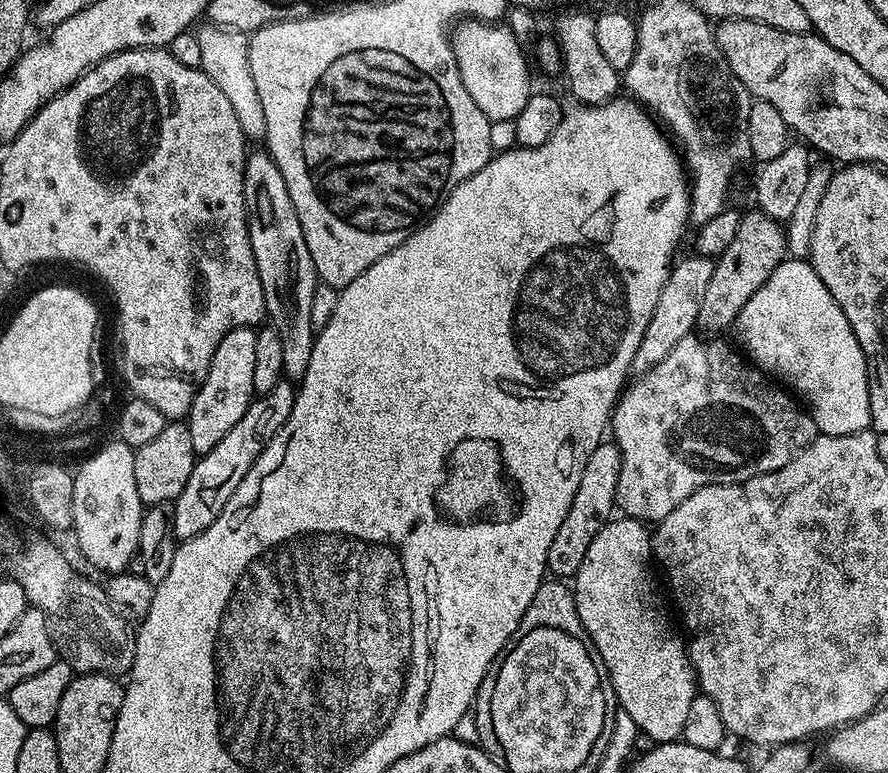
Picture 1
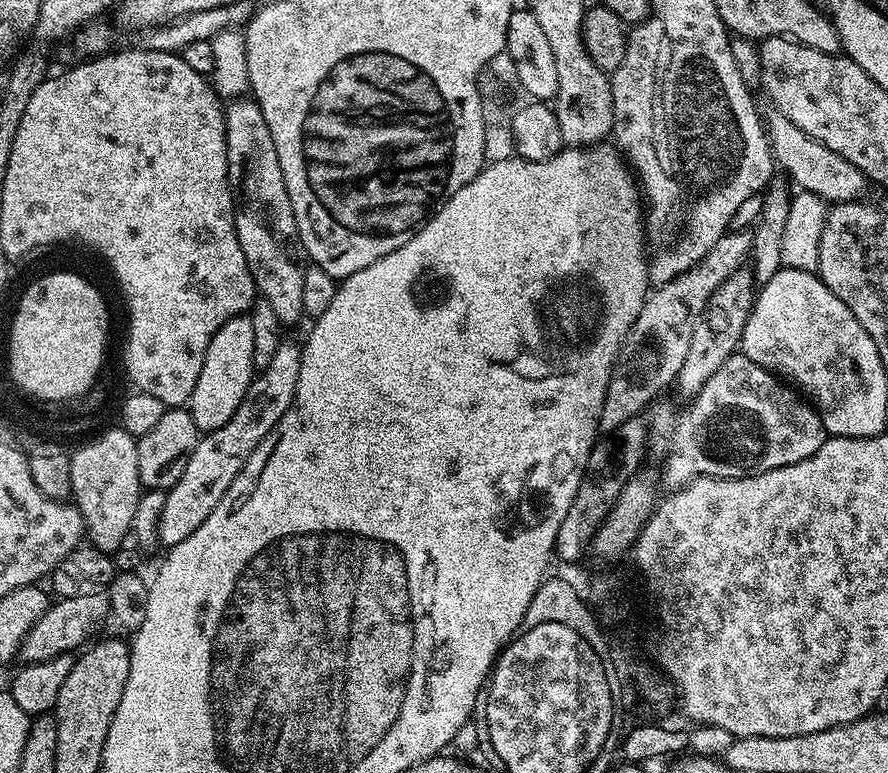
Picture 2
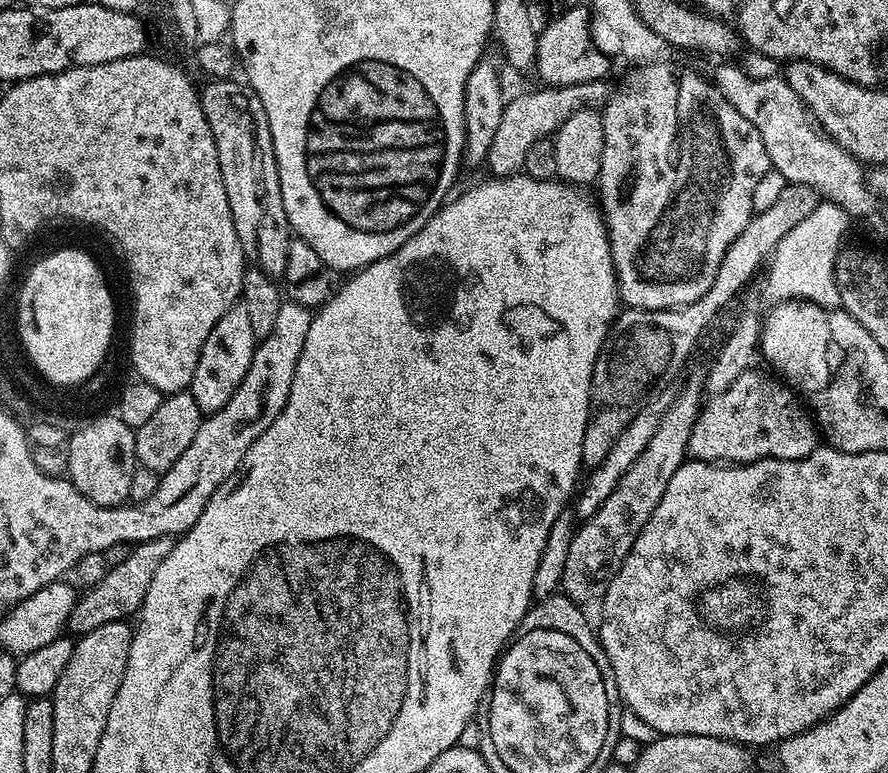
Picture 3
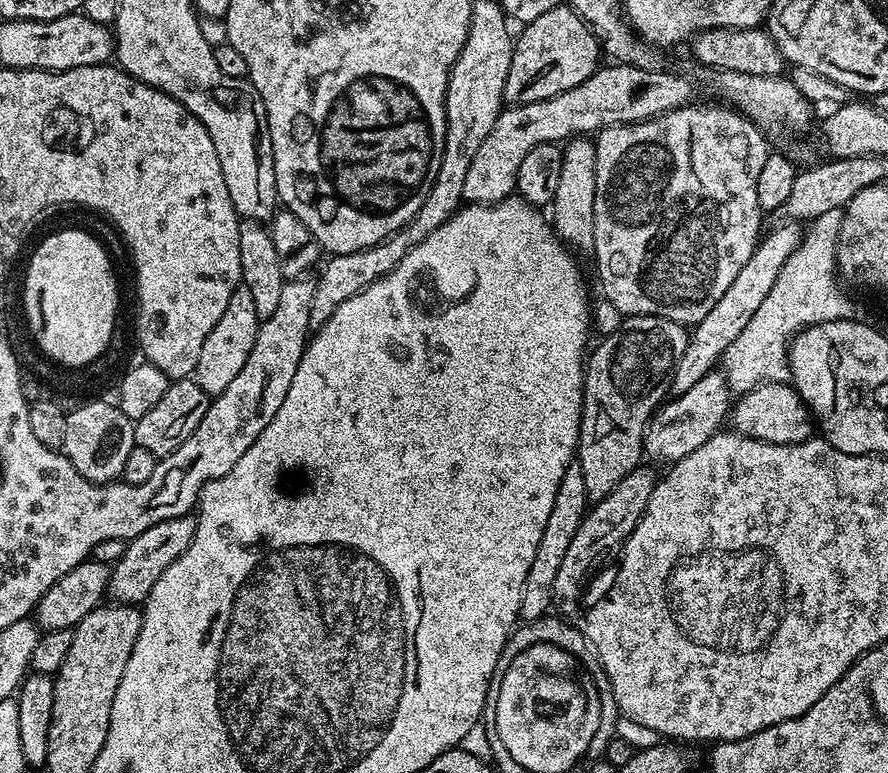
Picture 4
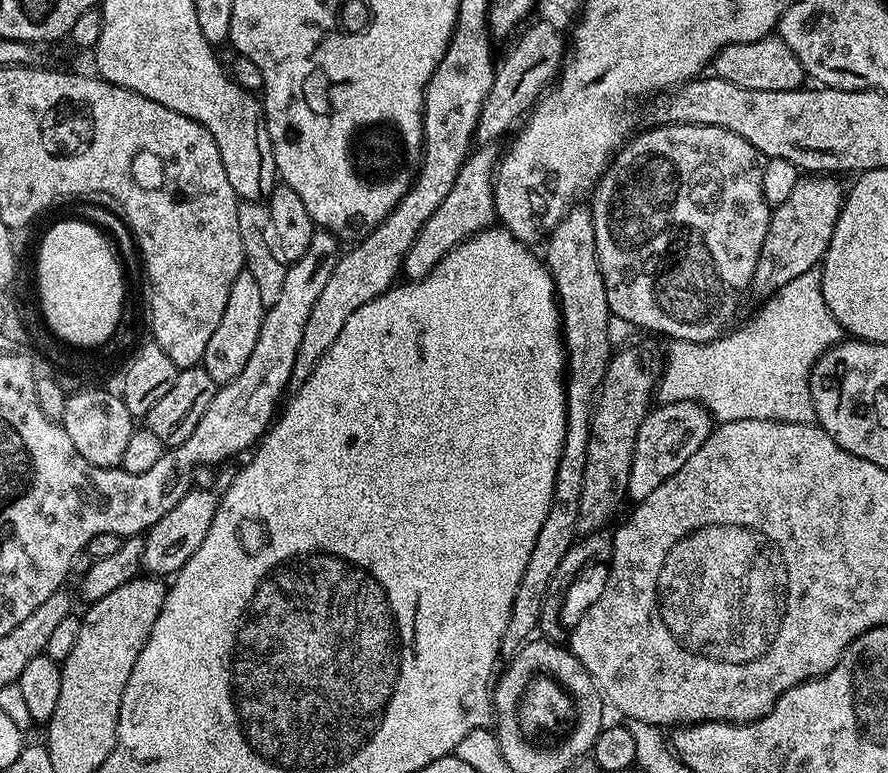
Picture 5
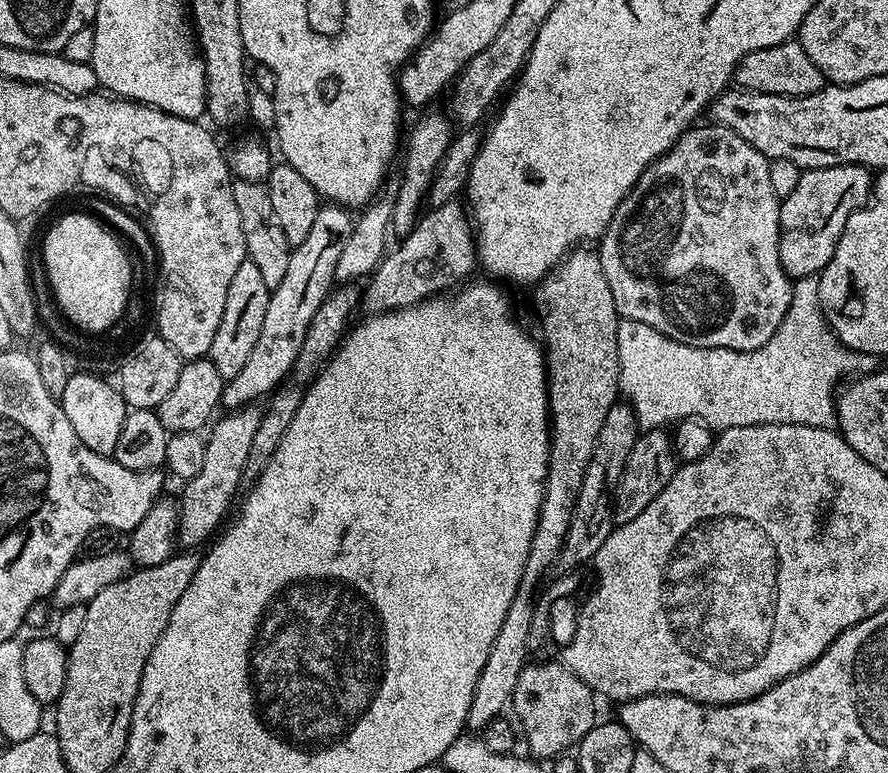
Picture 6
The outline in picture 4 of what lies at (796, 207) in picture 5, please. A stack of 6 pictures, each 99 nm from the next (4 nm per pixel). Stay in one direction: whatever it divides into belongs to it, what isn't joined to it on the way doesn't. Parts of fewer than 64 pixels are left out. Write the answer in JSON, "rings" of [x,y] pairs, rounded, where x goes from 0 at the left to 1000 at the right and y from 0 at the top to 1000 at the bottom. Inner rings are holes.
{"rings":[[[896,287],[880,288],[880,295],[874,295],[869,301],[861,304],[852,316],[849,329],[845,329],[845,339],[831,349],[831,360],[822,365],[822,375],[804,391],[804,401],[791,411],[776,428],[775,441],[773,442],[773,458],[764,468],[764,473],[757,485],[757,501],[755,503],[757,512],[767,512],[777,505],[777,499],[783,499],[797,481],[803,480],[814,467],[818,453],[831,432],[836,432],[837,424],[845,418],[845,411],[854,396],[858,396],[858,389],[863,380],[867,380],[867,370],[872,370],[872,364],[876,361],[876,354],[881,354],[881,344],[894,329],[894,323],[901,316],[903,295]]]}

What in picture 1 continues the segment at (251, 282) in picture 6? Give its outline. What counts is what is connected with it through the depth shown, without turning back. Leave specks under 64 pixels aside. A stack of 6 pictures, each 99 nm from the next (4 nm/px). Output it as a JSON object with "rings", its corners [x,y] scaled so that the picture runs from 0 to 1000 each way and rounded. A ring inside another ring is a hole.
{"rings":[[[265,424],[245,442],[245,453],[241,453],[234,483],[225,493],[221,503],[221,514],[214,525],[209,547],[214,556],[214,572],[218,577],[222,591],[231,590],[255,560],[273,542],[273,536],[282,527],[286,516],[286,442],[289,426]]]}

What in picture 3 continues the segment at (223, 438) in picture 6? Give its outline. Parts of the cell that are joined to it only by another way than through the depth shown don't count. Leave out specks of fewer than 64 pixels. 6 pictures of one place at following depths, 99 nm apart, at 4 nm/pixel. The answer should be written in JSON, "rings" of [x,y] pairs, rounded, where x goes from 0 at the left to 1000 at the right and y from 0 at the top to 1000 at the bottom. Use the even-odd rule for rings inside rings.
{"rings":[[[191,693],[166,699],[163,704],[152,705],[146,722],[140,723],[139,728],[123,734],[118,745],[96,771],[93,767],[87,775],[79,803],[80,816],[93,820],[110,815],[110,810],[119,810],[119,805],[143,803],[152,798],[162,781],[164,763],[169,763],[169,748],[173,748],[173,741],[178,739],[178,732],[185,726],[187,717],[191,717],[195,702],[195,695]]]}

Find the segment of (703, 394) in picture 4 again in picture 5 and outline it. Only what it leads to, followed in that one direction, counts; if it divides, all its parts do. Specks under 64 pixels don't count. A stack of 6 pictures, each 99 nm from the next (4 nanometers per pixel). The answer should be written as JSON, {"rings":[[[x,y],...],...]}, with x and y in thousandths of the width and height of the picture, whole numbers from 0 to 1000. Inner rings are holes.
{"rings":[[[780,517],[735,527],[723,546],[723,551],[718,551],[718,567],[714,572],[714,592],[707,620],[706,646],[720,649],[732,644],[732,639],[736,639],[736,634],[741,634],[741,629],[745,629],[750,618],[768,608],[773,592],[777,592],[777,587],[782,587],[782,582],[786,582],[786,577],[795,572],[803,552],[804,545],[796,528]]]}

